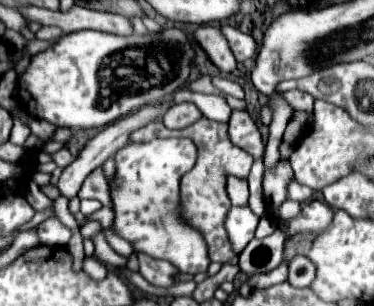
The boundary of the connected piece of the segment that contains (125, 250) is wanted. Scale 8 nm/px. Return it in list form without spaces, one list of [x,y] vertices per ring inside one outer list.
[[[110,228],[103,229],[102,231],[104,232],[108,243],[116,252],[123,256],[129,256],[134,253],[132,245],[128,241],[113,233]]]

